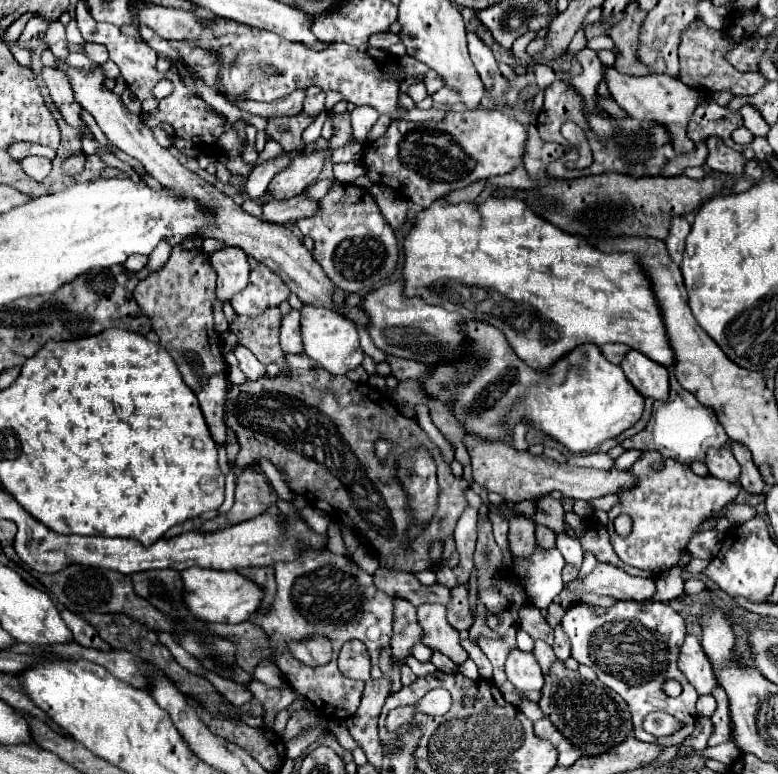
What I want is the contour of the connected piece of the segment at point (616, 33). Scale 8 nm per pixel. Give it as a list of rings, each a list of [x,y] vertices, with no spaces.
[[[632,1],[624,9],[624,19],[612,23],[608,29],[608,37],[616,47],[614,69],[624,75],[648,75],[646,65],[638,65],[638,33],[644,19],[646,11],[640,9],[638,1]]]

